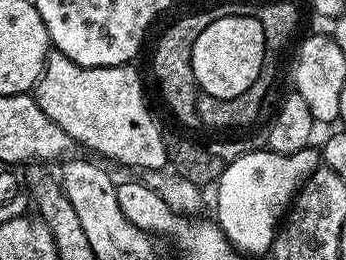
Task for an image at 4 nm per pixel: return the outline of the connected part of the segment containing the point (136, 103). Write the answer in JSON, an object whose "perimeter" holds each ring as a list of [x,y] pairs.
{"perimeter":[[[53,52],[45,61],[45,71],[35,87],[35,97],[39,108],[71,136],[74,143],[94,150],[102,159],[110,158],[113,162],[122,162],[125,166],[137,166],[142,170],[165,170],[167,159],[165,145],[161,135],[162,127],[157,126],[149,106],[145,103],[145,90],[141,87],[141,78],[133,71],[132,65],[124,66],[80,66],[71,61],[67,56]]]}

